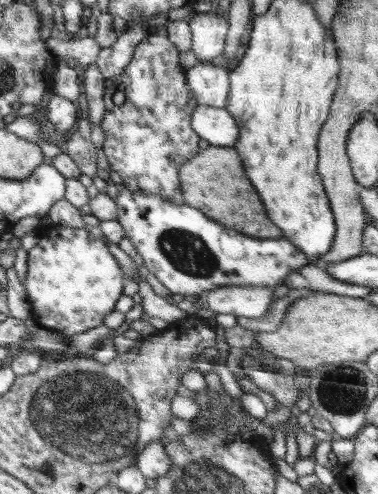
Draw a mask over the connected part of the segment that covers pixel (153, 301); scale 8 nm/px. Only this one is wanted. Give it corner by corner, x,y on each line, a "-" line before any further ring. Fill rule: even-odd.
139,277
138,285
138,294
142,298
142,309
149,317
160,318
171,323
188,316
186,311
168,303
164,297
156,295
146,279

